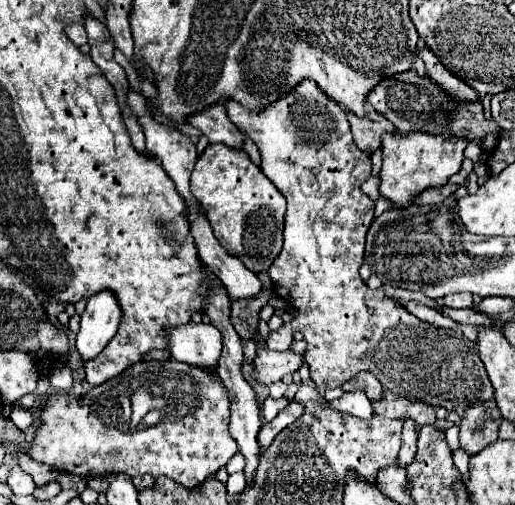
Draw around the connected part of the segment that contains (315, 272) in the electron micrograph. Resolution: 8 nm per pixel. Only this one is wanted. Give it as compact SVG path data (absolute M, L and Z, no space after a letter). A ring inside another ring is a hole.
M312 79L300 81L286 97L258 113L234 99L228 99L224 107L228 119L256 143L262 157L260 169L288 201L284 247L270 265L268 275L274 283L274 291L296 309L292 325L296 325L308 343L304 359L308 361L314 385L320 389L340 387L360 371L370 371L396 395L426 401L434 407L442 405L448 411L464 411L466 405L474 401L492 399L494 391L482 367L476 343L468 341L460 329L450 331L422 323L400 303L390 299L382 287L370 289L360 279L358 269L364 263L364 237L374 219L374 201L362 193L360 185L370 177L372 163L370 155L354 145L344 107L324 95Z

